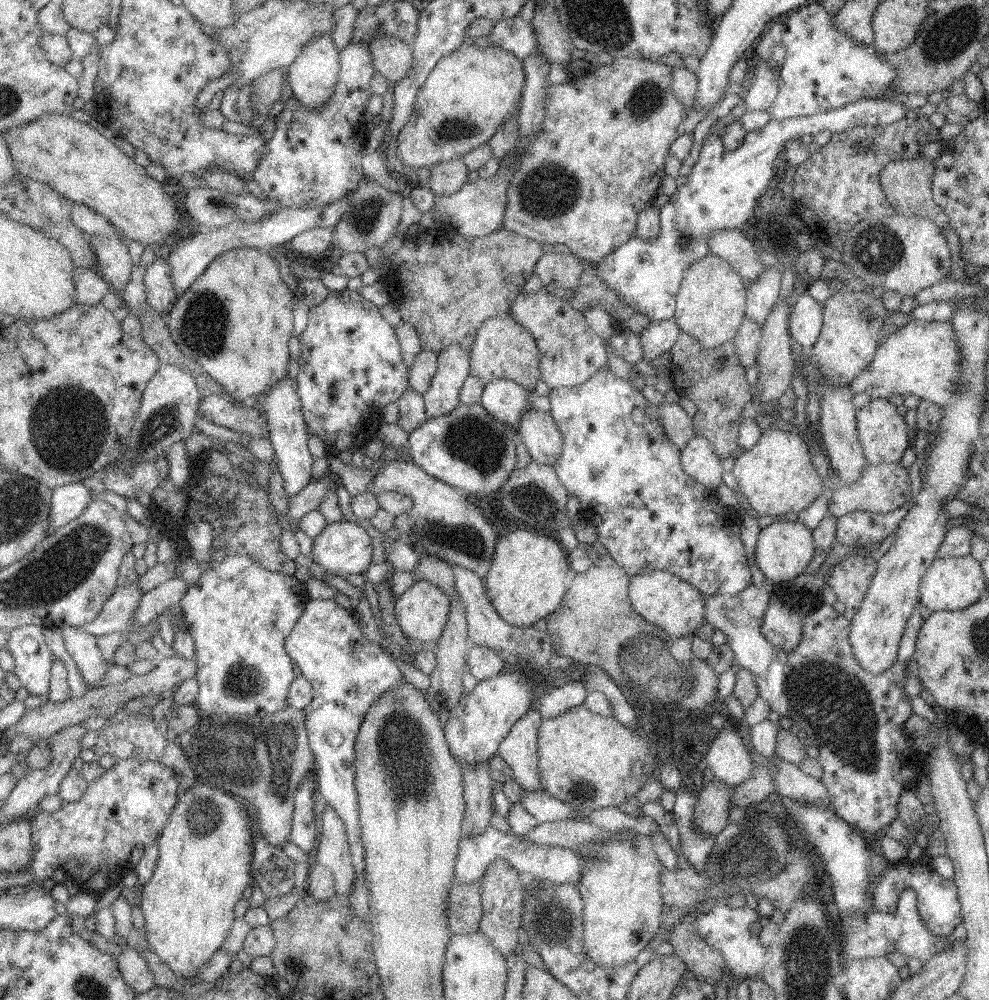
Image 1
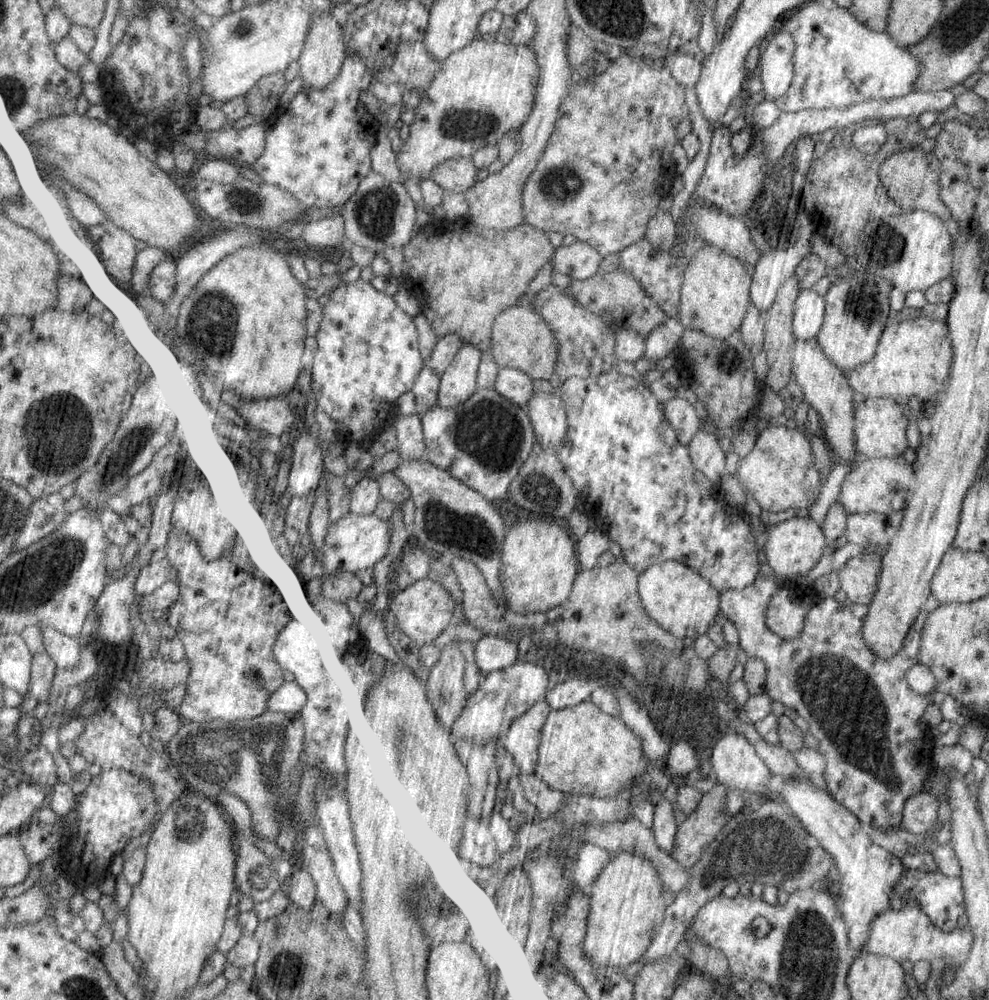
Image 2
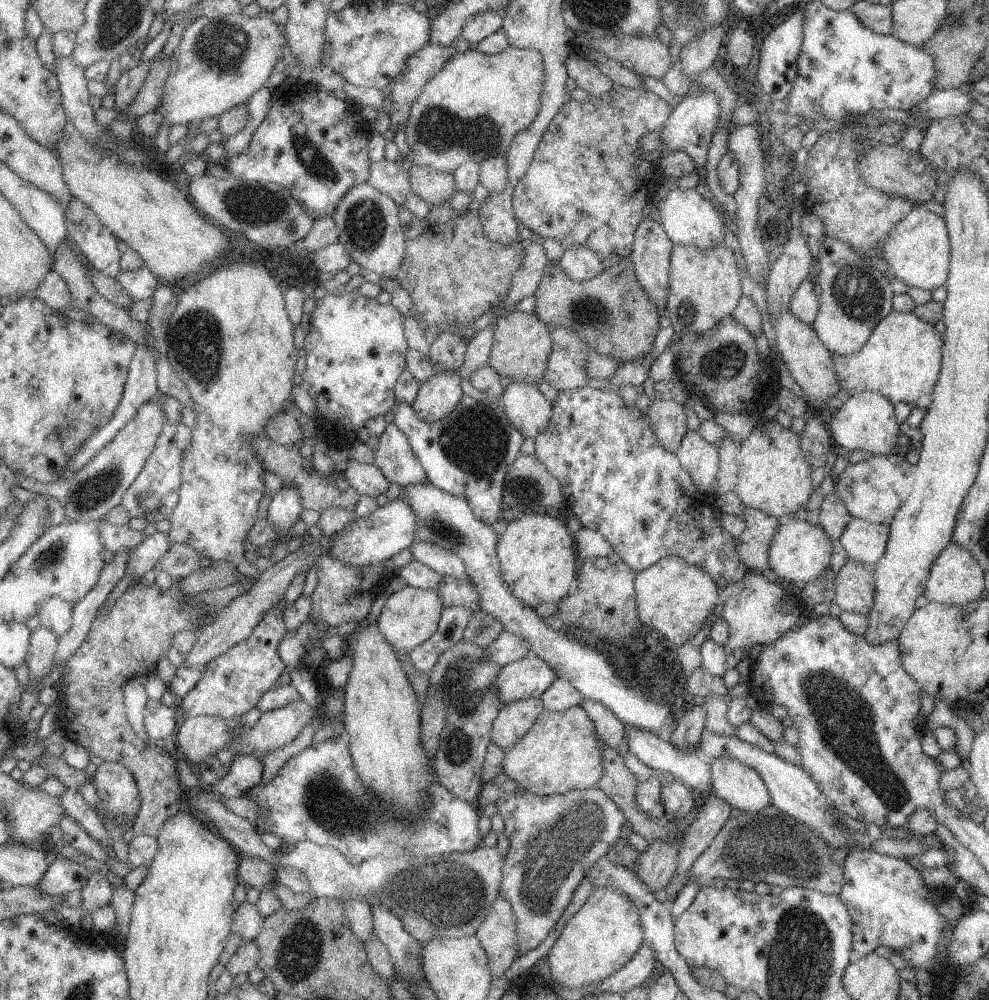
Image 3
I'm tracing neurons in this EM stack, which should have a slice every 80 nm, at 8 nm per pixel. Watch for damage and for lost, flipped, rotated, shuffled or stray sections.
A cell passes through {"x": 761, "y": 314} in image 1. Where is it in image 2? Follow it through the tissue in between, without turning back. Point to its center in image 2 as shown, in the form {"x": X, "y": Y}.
{"x": 767, "y": 279}

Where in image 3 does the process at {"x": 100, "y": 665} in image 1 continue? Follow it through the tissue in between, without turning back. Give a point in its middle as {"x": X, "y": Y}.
{"x": 57, "y": 614}

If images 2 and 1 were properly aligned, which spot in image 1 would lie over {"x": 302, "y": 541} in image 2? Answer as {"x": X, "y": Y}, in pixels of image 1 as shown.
{"x": 293, "y": 546}

